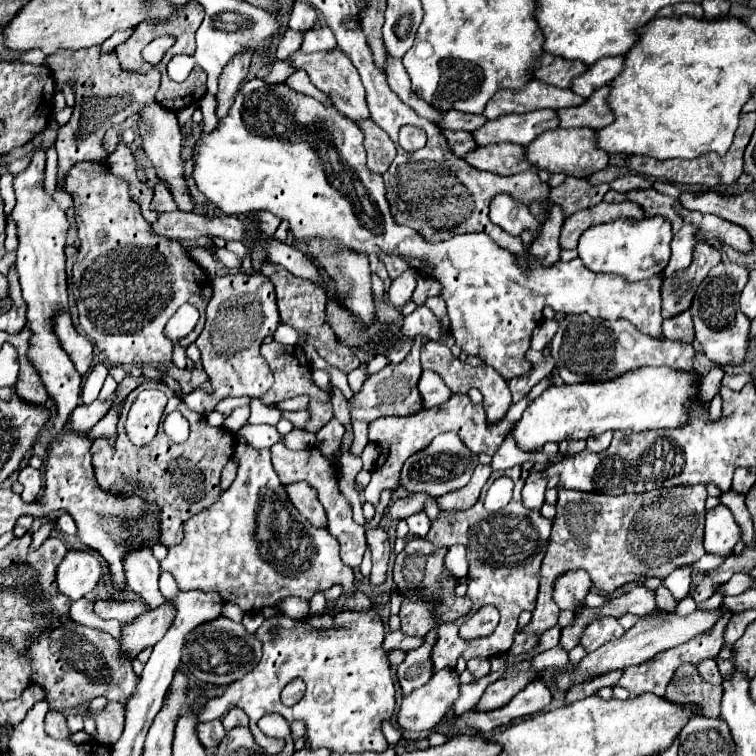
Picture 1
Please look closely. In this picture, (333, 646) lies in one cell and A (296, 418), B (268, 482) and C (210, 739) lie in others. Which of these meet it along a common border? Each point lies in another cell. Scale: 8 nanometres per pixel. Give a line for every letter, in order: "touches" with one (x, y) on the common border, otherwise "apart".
A: apart
B: touches (363, 610)
C: touches (209, 721)

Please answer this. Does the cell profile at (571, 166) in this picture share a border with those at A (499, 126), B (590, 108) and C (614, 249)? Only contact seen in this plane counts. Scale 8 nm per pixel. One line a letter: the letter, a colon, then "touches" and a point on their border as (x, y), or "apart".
A: touches (541, 133)
B: touches (577, 127)
C: apart

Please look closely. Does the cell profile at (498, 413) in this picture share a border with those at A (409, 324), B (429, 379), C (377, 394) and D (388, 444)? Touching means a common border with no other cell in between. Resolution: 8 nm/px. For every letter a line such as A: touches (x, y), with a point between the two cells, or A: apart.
A: touches (440, 341)
B: touches (440, 378)
C: touches (420, 354)
D: touches (495, 422)

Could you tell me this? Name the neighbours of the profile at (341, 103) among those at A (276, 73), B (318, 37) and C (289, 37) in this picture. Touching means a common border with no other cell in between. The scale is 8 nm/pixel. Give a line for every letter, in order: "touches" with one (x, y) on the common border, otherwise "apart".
A: touches (289, 64)
B: touches (317, 51)
C: touches (292, 53)

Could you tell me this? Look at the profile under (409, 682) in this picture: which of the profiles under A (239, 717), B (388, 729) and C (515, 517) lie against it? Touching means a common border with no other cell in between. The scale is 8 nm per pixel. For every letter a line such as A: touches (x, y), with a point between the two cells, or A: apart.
A: apart
B: apart
C: touches (431, 651)

